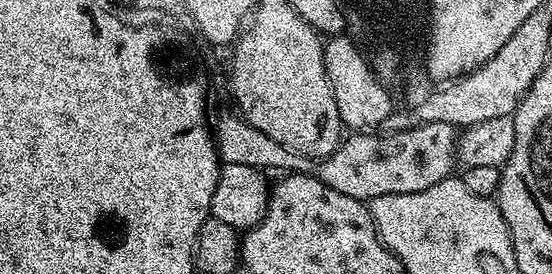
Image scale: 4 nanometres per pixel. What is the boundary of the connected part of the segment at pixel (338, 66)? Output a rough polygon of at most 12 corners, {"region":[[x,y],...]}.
{"region":[[351,36],[324,41],[341,126],[372,131],[394,97]]}

